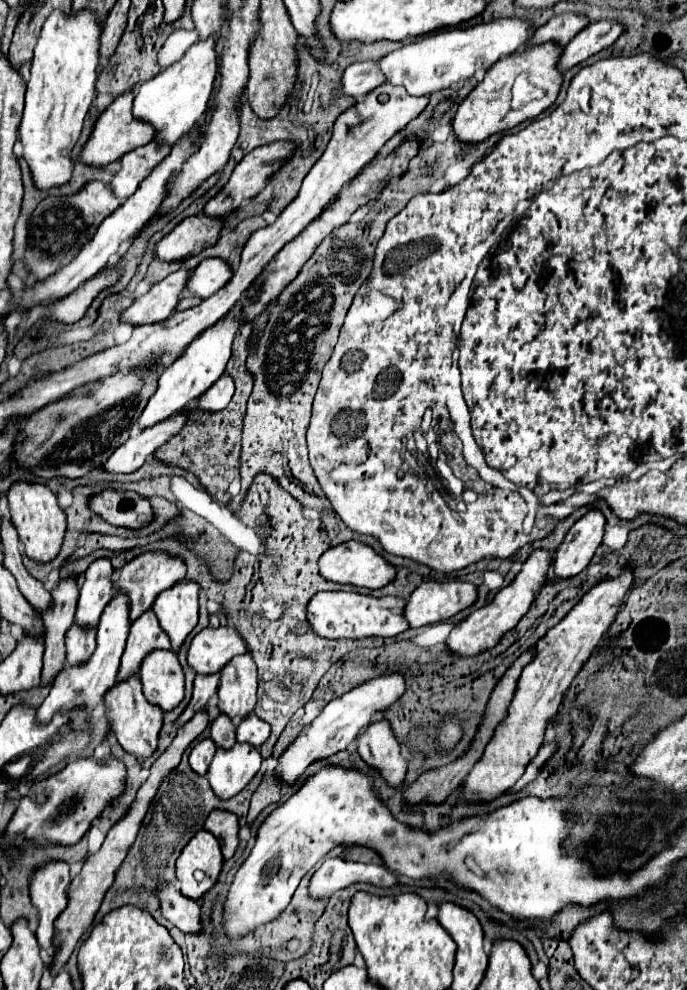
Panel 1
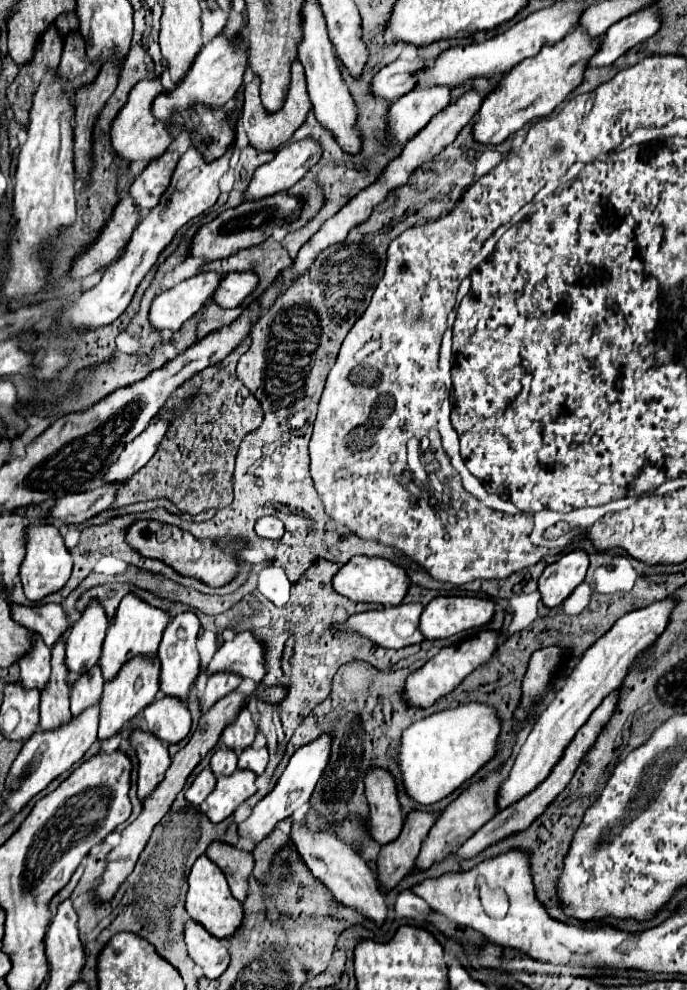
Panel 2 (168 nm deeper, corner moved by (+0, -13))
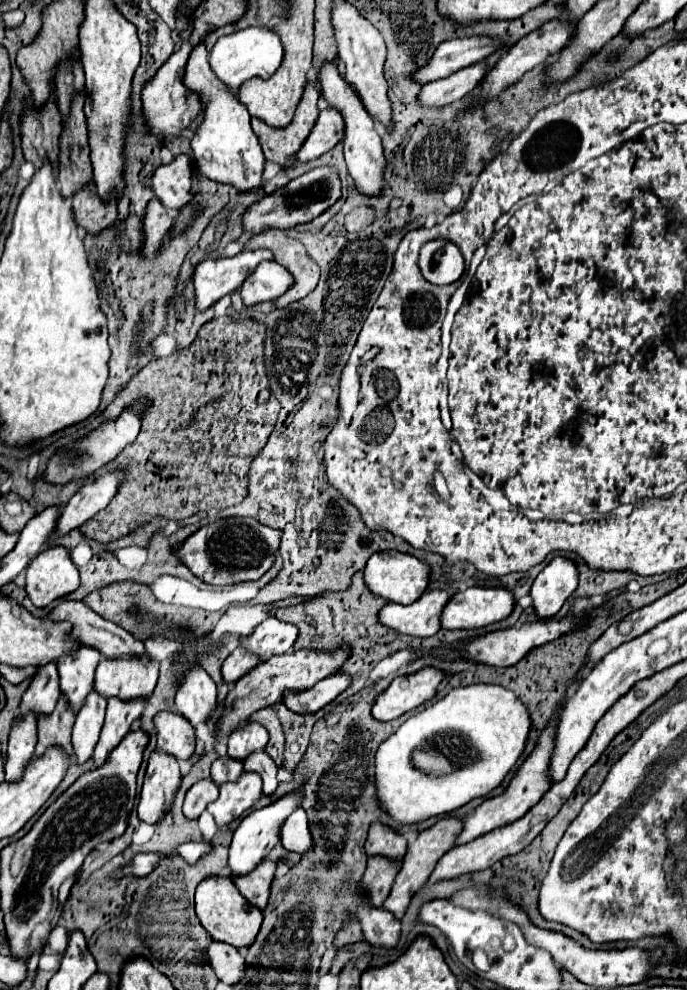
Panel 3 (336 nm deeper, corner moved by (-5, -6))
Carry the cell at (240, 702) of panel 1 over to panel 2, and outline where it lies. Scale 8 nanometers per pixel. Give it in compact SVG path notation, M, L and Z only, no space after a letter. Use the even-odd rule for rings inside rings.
M244 707L240 709L238 717L234 719L234 723L230 723L224 731L222 731L222 741L226 747L234 749L234 751L242 751L244 747L252 745L256 737L256 725L252 721L252 713Z

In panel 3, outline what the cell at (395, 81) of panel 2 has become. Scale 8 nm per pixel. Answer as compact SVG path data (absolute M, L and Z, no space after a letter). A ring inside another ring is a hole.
M487 36L447 40L435 50L435 54L427 62L427 66L423 66L413 76L413 80L421 82L421 84L427 84L435 78L443 78L447 74L453 74L461 68L467 68L471 64L477 64L477 62L485 60L489 54L493 54L501 46L505 46L505 44L497 42L493 38L487 38Z

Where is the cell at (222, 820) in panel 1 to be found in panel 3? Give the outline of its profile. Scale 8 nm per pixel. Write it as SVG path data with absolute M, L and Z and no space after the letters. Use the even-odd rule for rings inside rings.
M263 860L251 874L235 878L235 886L241 892L241 896L255 908L265 910L269 902L269 890L275 878L275 862Z

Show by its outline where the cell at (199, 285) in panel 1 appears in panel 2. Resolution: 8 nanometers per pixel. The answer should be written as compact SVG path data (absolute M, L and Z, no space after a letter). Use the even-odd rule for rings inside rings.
M228 273L222 277L212 299L220 307L238 307L256 289L256 285L256 273Z

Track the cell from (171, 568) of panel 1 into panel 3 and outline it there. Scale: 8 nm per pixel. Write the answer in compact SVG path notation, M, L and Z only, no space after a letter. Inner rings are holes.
M103 658L97 666L97 676L95 676L95 688L99 690L99 694L103 694L103 698L121 698L125 702L141 698L147 700L157 684L157 676L159 676L159 662L157 660L149 660L149 658L119 658L119 660L107 660Z

